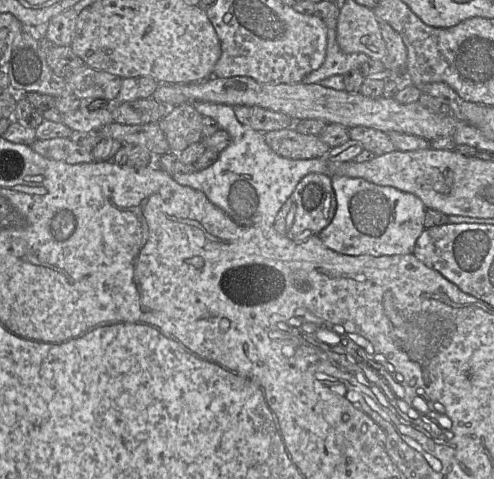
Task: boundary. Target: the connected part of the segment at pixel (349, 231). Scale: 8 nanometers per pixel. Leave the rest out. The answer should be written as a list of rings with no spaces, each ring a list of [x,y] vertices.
[[[332,177],[337,210],[332,222],[319,237],[324,245],[344,255],[385,256],[411,254],[425,229],[427,208],[414,194],[390,186],[379,186],[362,178]]]

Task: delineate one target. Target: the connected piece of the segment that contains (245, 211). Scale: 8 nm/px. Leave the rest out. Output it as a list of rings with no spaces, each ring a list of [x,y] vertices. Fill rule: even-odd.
[[[197,102],[193,104],[203,116],[217,122],[220,130],[230,136],[230,144],[209,168],[189,174],[172,174],[180,185],[203,192],[235,223],[243,227],[273,226],[276,217],[296,186],[310,173],[328,174],[327,158],[292,160],[276,154],[265,141],[265,134],[241,124],[233,107],[224,104]]]

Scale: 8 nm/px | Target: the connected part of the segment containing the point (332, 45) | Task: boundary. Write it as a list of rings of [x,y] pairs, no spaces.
[[[333,1],[332,11],[325,20],[327,26],[327,49],[325,61],[318,70],[306,76],[302,80],[302,83],[315,84],[334,75],[344,76],[352,70],[360,69],[361,65],[369,59],[366,54],[347,54],[340,49],[336,39],[339,12],[340,9],[338,9],[338,4]]]

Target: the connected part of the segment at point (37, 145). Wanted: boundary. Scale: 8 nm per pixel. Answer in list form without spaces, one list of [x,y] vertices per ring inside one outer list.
[[[70,138],[36,140],[31,148],[45,158],[68,164],[95,162],[92,151],[74,143]]]

